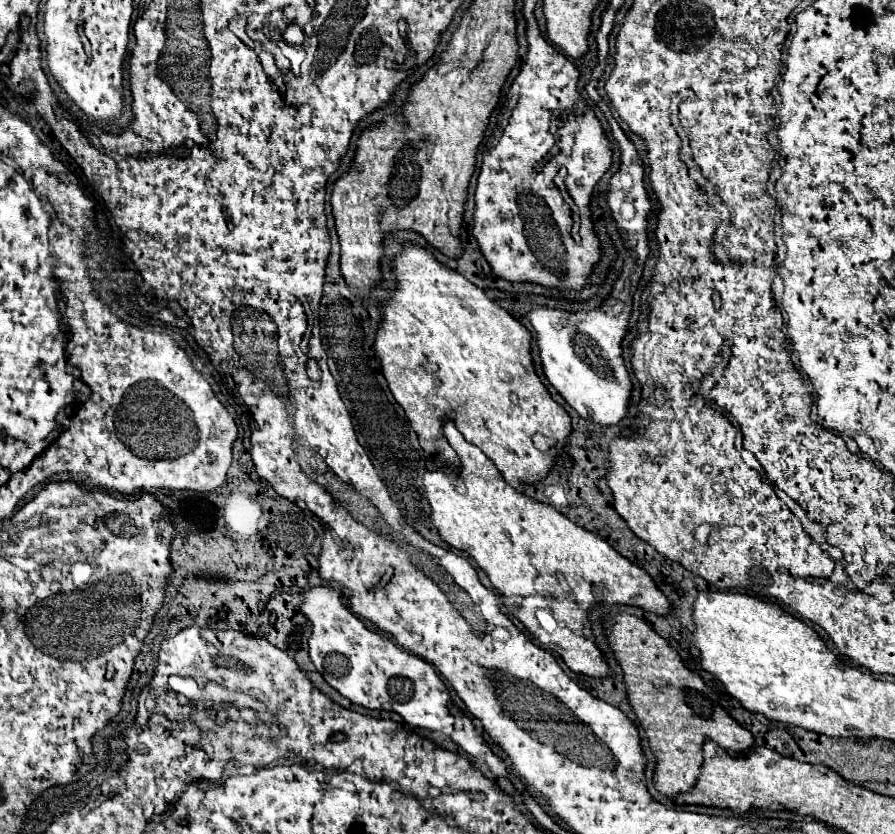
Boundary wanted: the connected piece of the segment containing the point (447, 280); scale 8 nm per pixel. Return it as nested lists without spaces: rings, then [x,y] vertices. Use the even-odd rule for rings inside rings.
[[[407,244],[407,246],[403,248],[403,252],[395,258],[395,276],[397,276],[397,280],[399,280],[399,282],[397,282],[399,288],[393,292],[391,302],[383,304],[383,322],[381,322],[379,330],[377,330],[375,352],[377,352],[379,358],[381,358],[383,376],[387,378],[389,388],[391,388],[395,400],[397,400],[399,406],[405,410],[411,428],[417,432],[417,438],[419,438],[421,448],[425,450],[427,470],[439,470],[439,468],[455,468],[457,472],[461,470],[461,460],[459,460],[459,456],[455,454],[455,450],[449,450],[449,442],[447,442],[445,436],[443,436],[443,424],[445,424],[447,420],[451,420],[451,422],[455,422],[455,428],[465,436],[467,442],[479,446],[479,448],[493,460],[493,464],[497,466],[497,470],[503,474],[503,478],[505,478],[513,488],[521,490],[521,486],[525,486],[525,484],[537,484],[537,482],[541,482],[541,480],[549,474],[549,470],[555,466],[555,458],[559,456],[559,452],[567,446],[567,440],[569,440],[569,436],[571,436],[571,418],[569,418],[569,414],[563,410],[563,406],[559,406],[559,404],[551,398],[551,394],[547,392],[545,384],[539,380],[539,376],[537,376],[537,372],[535,372],[533,358],[531,358],[531,334],[529,334],[529,330],[527,330],[525,326],[521,326],[513,316],[509,316],[503,308],[499,308],[495,302],[491,302],[491,300],[485,296],[483,290],[479,290],[475,284],[471,284],[469,280],[465,280],[461,274],[457,274],[457,272],[445,268],[443,264],[439,264],[427,250],[423,250],[423,248],[419,248],[419,246]],[[427,362],[437,364],[437,366],[439,366],[439,372],[429,372],[429,370],[425,370],[423,366],[425,366]],[[535,434],[555,438],[559,446],[553,448],[551,452],[541,452],[541,450],[537,450],[535,444],[533,444],[533,436],[535,436]]]

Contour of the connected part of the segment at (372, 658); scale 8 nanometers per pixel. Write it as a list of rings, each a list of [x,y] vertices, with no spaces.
[[[315,586],[303,592],[301,600],[301,612],[305,618],[311,622],[311,636],[309,636],[309,656],[315,666],[315,670],[345,698],[349,698],[353,704],[369,708],[369,710],[389,710],[397,712],[409,726],[413,728],[427,728],[427,730],[437,730],[449,736],[457,746],[461,746],[469,756],[477,758],[483,754],[485,740],[483,736],[475,730],[471,718],[461,714],[461,708],[451,700],[447,686],[441,682],[441,678],[433,672],[433,666],[421,660],[419,656],[405,652],[397,644],[393,644],[387,636],[377,634],[369,630],[363,620],[359,620],[347,606],[343,604],[343,594],[335,588],[329,586]]]

